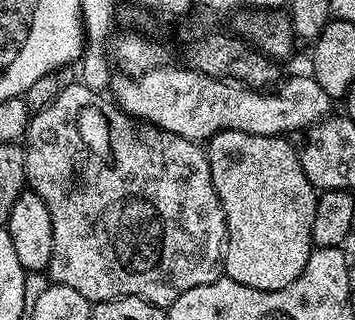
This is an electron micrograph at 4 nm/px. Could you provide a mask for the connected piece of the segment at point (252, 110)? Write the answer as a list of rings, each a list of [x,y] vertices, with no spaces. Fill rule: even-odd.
[[[158,66],[149,72],[137,75],[114,75],[111,80],[111,96],[117,107],[134,121],[144,122],[146,125],[160,128],[162,132],[170,132],[188,140],[208,142],[212,136],[223,130],[239,130],[260,136],[285,136],[290,134],[289,132],[297,131],[300,133],[324,120],[335,108],[335,102],[324,92],[323,86],[319,86],[319,82],[315,82],[315,78],[311,74],[293,76],[290,80],[282,79],[272,90],[261,91],[246,87],[240,82],[229,83],[224,79],[209,77],[190,66],[184,66],[184,68],[165,67]]]

